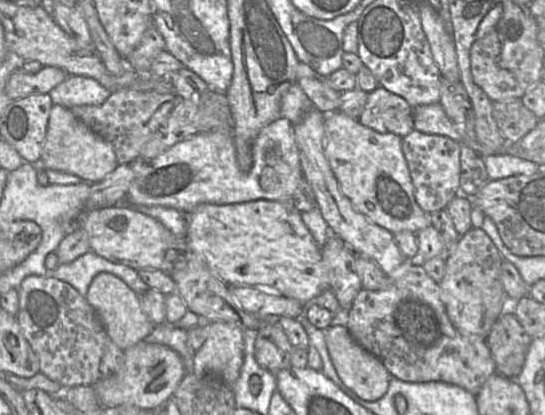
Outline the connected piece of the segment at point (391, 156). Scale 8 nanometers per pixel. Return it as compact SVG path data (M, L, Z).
M334 111L325 117L323 147L341 192L368 220L392 234L401 231L416 234L431 225L430 214L415 200L400 136L379 133L362 125L358 119Z

